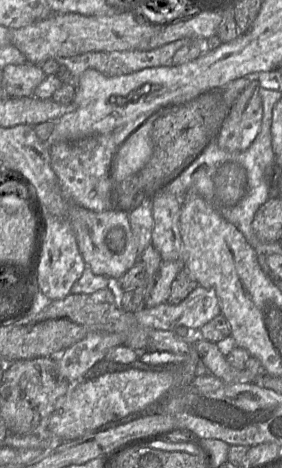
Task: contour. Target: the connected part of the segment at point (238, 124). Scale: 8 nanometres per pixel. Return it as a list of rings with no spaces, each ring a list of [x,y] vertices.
[[[257,80],[250,82],[229,111],[217,137],[217,144],[227,152],[245,151],[257,137],[263,116],[260,85]]]

